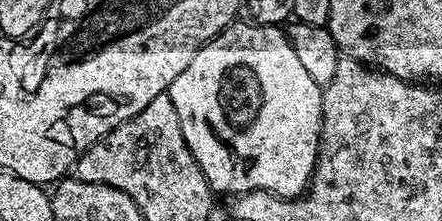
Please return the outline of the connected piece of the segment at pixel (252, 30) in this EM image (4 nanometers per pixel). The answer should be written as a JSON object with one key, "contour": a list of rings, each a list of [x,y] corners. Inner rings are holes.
{"contour":[[[237,22],[221,31],[205,47],[200,47],[194,61],[190,61],[190,65],[186,65],[186,69],[182,69],[178,77],[174,77],[166,94],[174,101],[178,121],[182,121],[182,137],[186,137],[186,145],[190,145],[190,153],[194,153],[194,161],[198,161],[213,192],[220,194],[221,191],[222,194],[228,195],[227,197],[235,197],[247,191],[272,191],[284,199],[294,199],[303,195],[308,189],[308,184],[312,182],[312,170],[316,168],[316,158],[320,152],[320,127],[324,124],[324,96],[314,77],[310,77],[310,73],[306,73],[306,68],[298,62],[287,34],[279,26],[247,22]]]}

